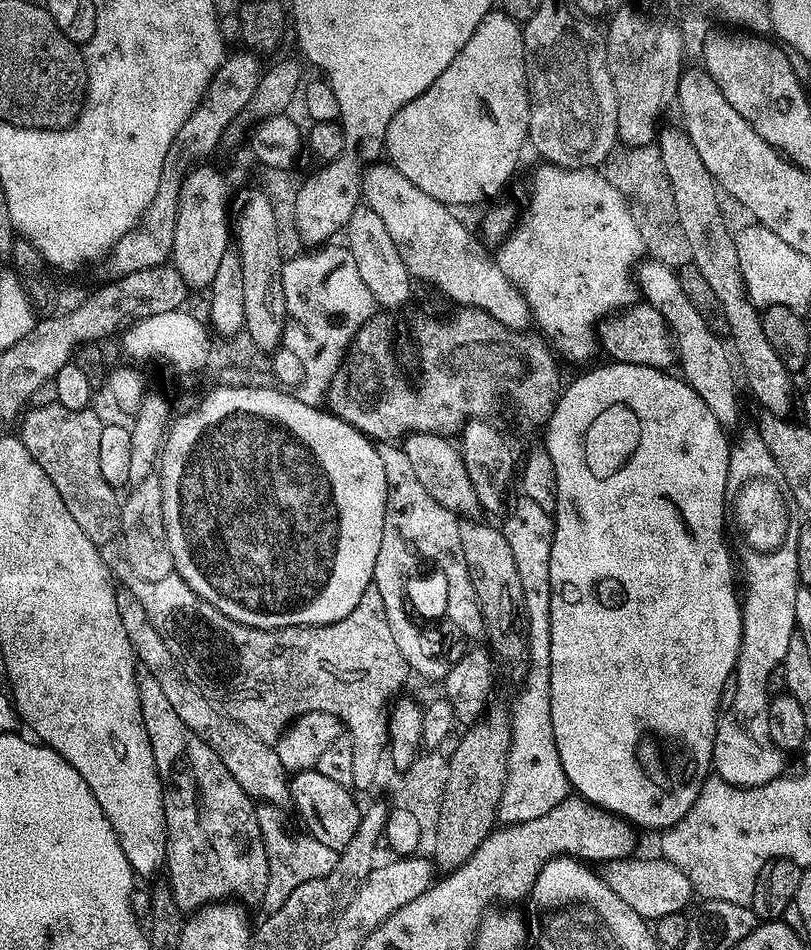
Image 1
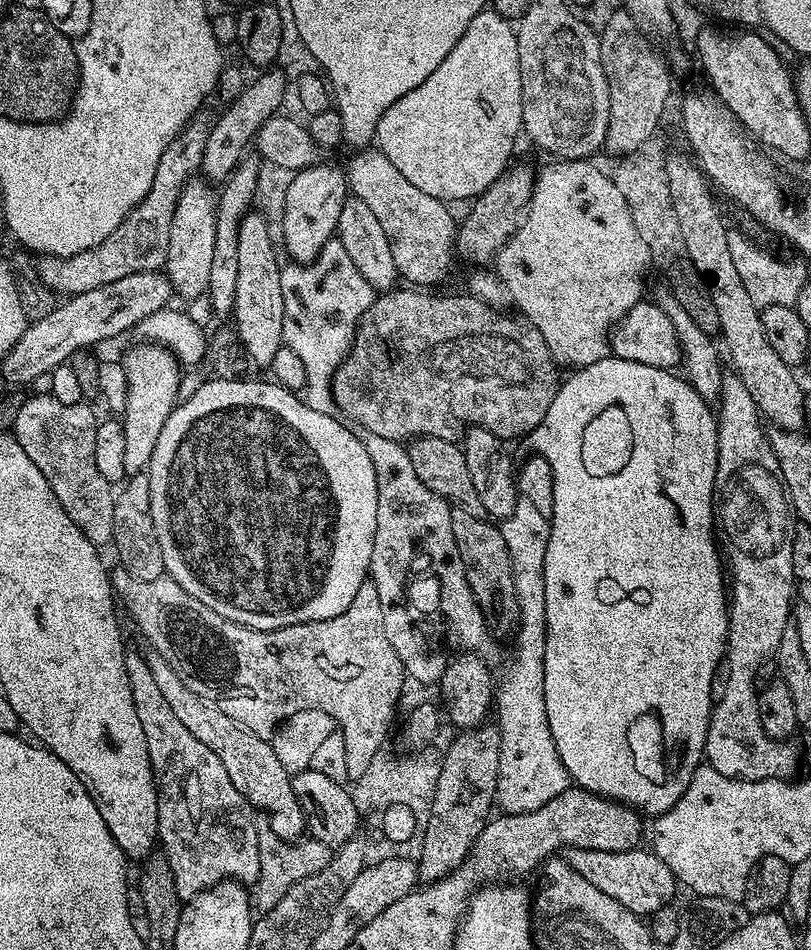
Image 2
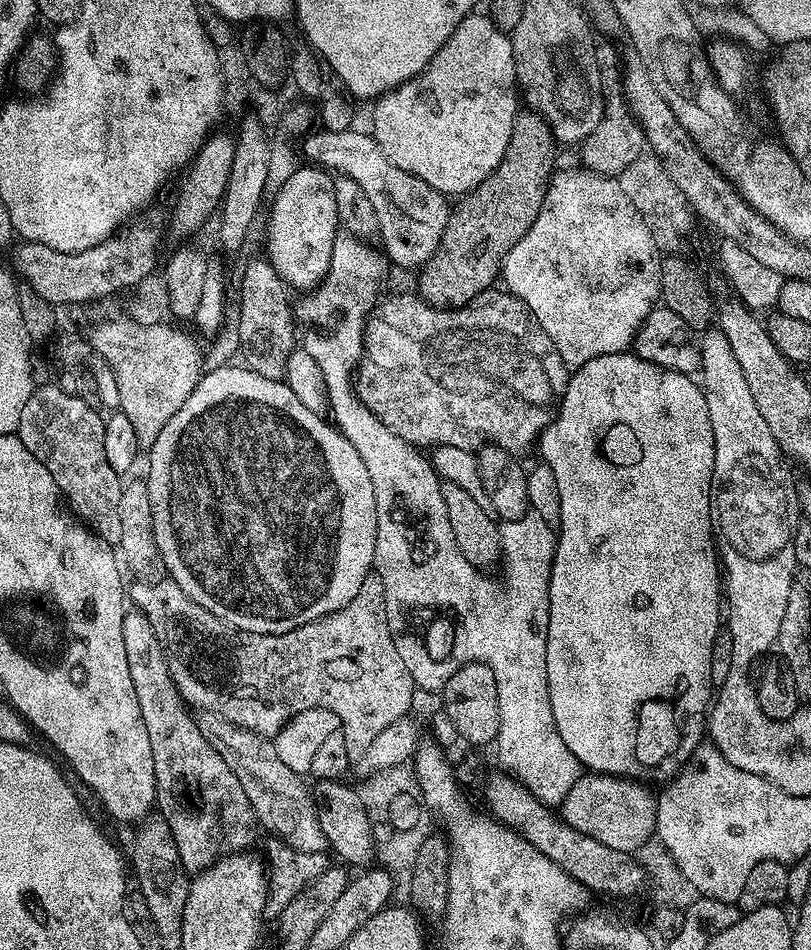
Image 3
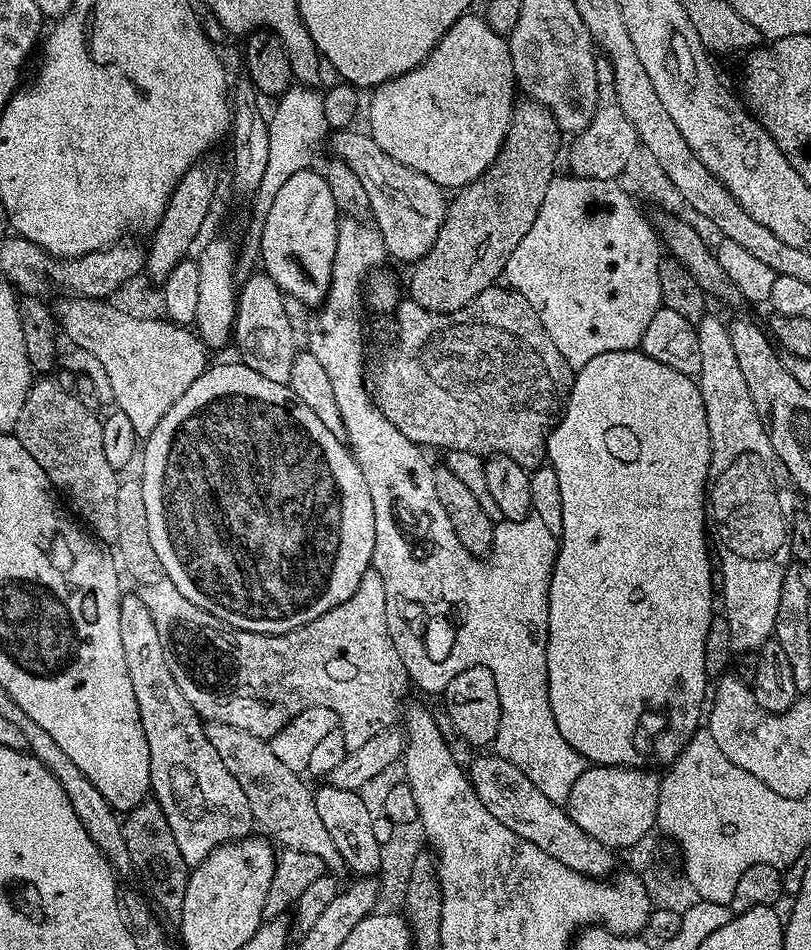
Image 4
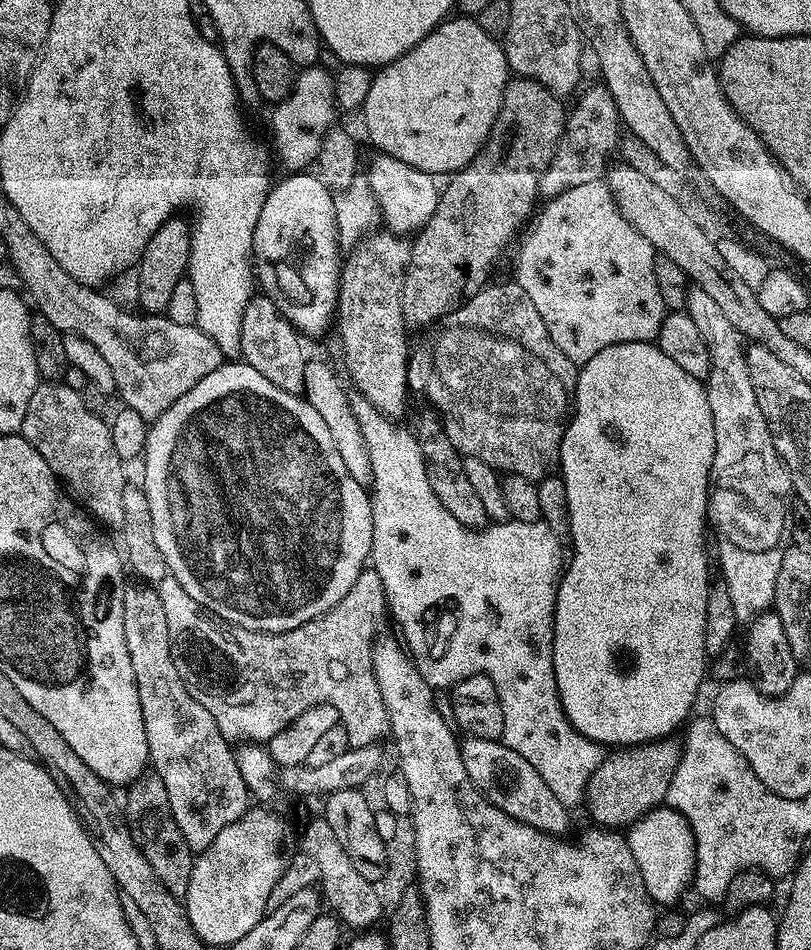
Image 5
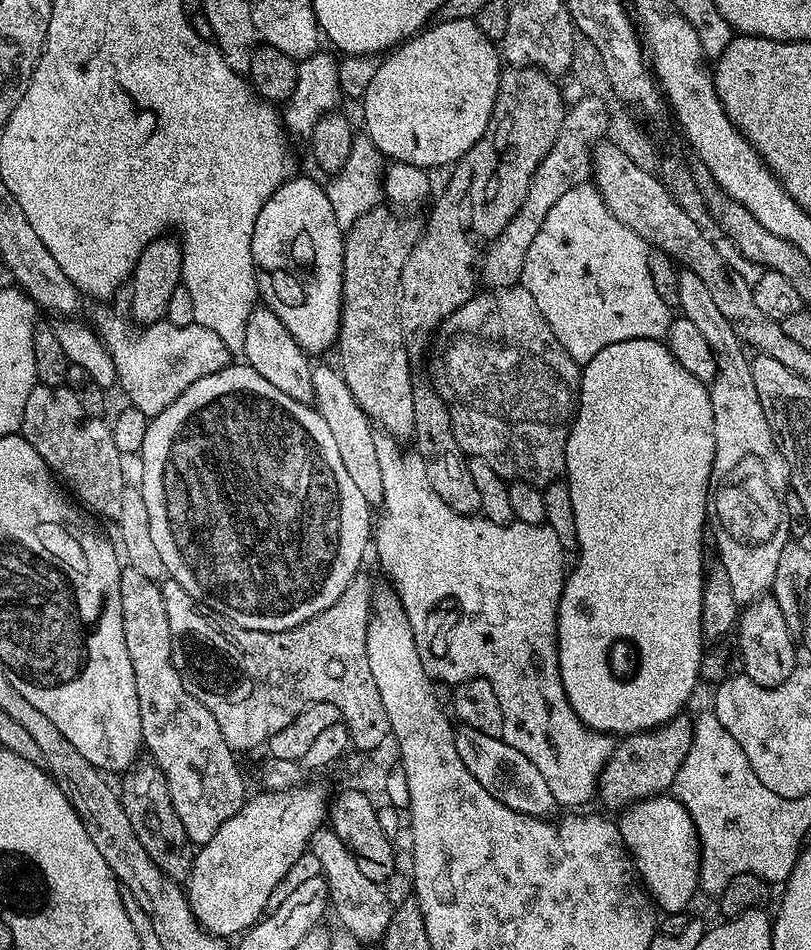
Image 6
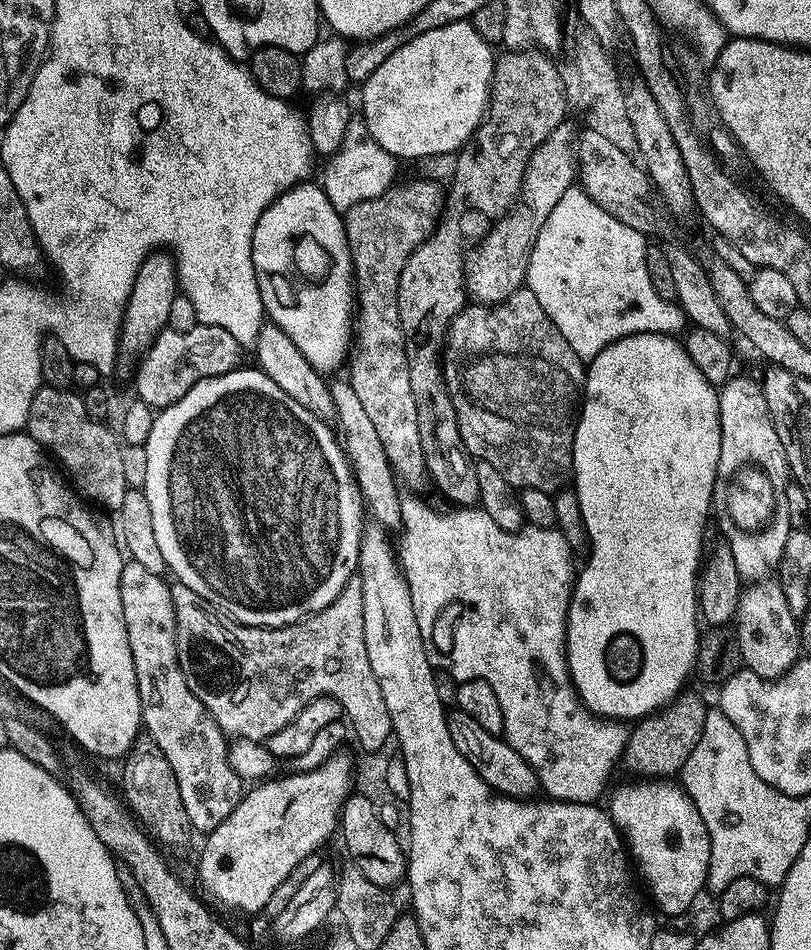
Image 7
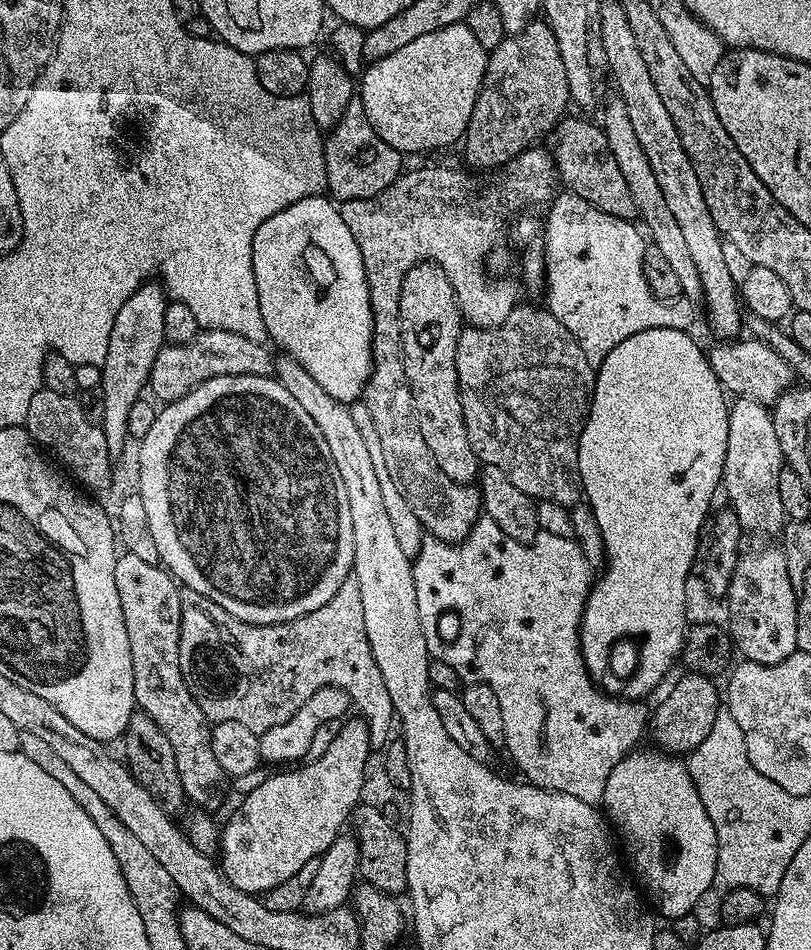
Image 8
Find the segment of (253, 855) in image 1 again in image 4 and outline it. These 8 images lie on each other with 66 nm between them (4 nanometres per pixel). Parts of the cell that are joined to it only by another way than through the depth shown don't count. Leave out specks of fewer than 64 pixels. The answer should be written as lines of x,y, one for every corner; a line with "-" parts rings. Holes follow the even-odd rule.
128,594
121,595
118,626
122,626
122,650
126,654
126,670
130,670
130,683
134,686
134,698
138,698
138,714
142,718
142,730
146,730
146,746
150,746
151,795
162,806
162,810
166,814
166,822
170,822
170,830
174,830
174,842
178,842
178,851
182,854
186,863
190,866
201,864
214,849
253,835
254,821
250,810
250,802
246,802
246,793
242,790
242,786
238,786
238,778
234,778
234,774
230,774
226,770
222,758
218,758
218,750
214,750
214,746
206,734
204,729
205,721
199,711
192,708
190,702
186,702
186,694
182,694
182,690
178,690
178,682
174,682
174,674
170,674
170,662
168,661
168,655
164,652
164,643
158,634
158,626
139,594
132,594
132,596
128,596

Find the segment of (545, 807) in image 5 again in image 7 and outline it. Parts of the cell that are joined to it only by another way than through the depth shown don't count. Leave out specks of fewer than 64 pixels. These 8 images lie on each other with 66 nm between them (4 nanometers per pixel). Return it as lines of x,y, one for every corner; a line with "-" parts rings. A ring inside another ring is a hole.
453,707
447,717
448,739
454,742
458,754
462,754
462,758
466,758
470,766
474,766
476,773
492,787
493,792
501,796
528,798
535,793
532,791
537,791
535,770
524,761
522,754
518,754
518,750
508,745
507,740
494,734
486,734
486,730
482,730
482,726
478,726
478,722
474,722
474,718
470,718
470,714
460,708

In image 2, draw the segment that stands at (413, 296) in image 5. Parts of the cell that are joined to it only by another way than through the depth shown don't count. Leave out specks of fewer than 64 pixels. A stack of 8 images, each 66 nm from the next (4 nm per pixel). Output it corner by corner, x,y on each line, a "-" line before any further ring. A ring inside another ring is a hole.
515,164
505,168
504,173
482,195
471,201
472,209
465,214
464,221
459,221
458,235
454,240
459,255
461,252
470,260
491,261
494,254
499,253
504,243
516,233
528,203
532,201
537,169
528,164

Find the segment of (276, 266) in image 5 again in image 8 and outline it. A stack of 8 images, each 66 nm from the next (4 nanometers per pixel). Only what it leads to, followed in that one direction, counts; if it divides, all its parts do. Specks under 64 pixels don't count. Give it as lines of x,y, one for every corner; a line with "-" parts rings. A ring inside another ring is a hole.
327,195
307,196
266,218
254,234
252,265
258,306
271,343
293,356
330,398
359,401
372,372
372,307
362,250
358,250
350,226
342,222
339,207

